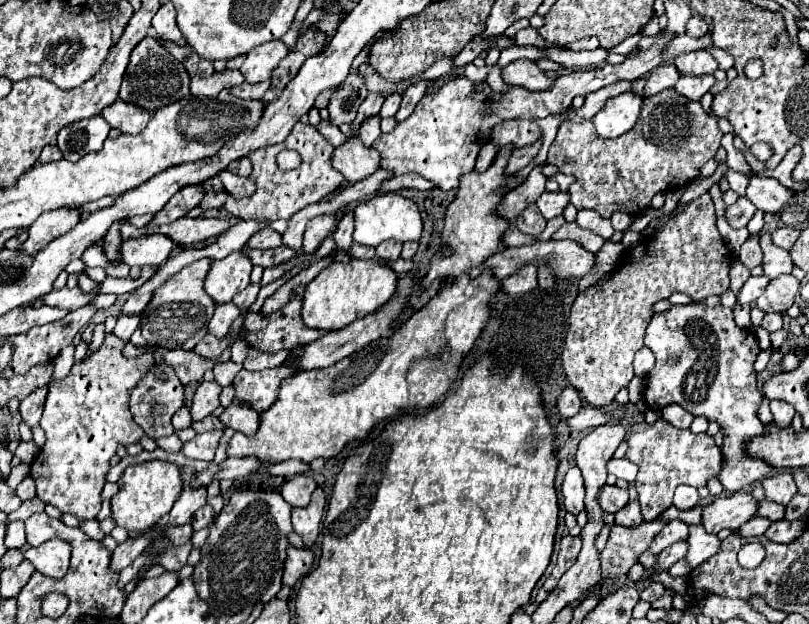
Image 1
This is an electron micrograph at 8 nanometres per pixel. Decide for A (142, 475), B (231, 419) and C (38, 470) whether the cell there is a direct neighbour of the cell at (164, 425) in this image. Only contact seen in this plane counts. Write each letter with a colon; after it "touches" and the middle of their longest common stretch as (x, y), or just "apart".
A: apart
B: apart
C: touches (129, 396)

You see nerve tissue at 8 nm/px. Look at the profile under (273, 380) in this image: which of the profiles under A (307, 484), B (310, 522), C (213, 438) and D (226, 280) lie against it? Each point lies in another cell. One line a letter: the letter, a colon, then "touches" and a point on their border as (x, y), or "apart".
A: apart
B: apart
C: apart
D: apart

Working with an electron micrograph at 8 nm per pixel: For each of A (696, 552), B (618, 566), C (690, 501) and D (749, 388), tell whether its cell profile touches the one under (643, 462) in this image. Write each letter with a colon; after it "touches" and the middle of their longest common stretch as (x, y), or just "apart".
A: apart
B: touches (657, 516)
C: touches (677, 486)
D: touches (722, 462)

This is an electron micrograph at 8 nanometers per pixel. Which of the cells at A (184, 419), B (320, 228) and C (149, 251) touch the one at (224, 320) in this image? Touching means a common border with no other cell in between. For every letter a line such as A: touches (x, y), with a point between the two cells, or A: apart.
A: apart
B: apart
C: apart

